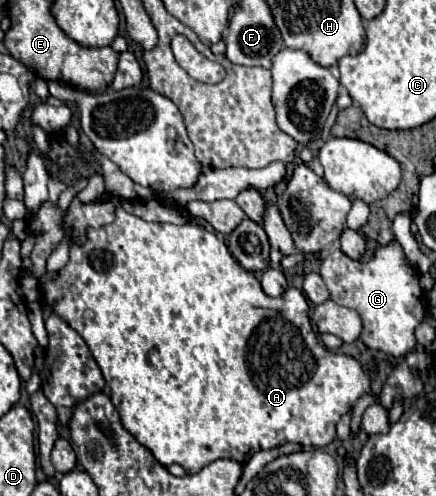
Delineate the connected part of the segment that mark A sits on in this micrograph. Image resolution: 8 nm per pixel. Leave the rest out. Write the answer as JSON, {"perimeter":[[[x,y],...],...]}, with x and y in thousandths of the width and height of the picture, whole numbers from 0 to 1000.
{"perimeter":[[[278,415],[264,419],[264,444],[232,460],[200,460],[195,464],[195,488],[163,492],[158,528],[149,540],[135,544],[131,560],[103,573],[103,601],[122,617],[126,633],[135,633],[163,661],[172,661],[190,685],[200,690],[213,722],[222,726],[236,762],[255,786],[255,810],[264,815],[282,859],[328,895],[337,899],[351,919],[369,935],[415,935],[429,952],[456,952],[466,940],[502,927],[502,923],[530,923],[553,935],[571,931],[576,919],[594,907],[617,907],[626,899],[654,895],[654,891],[686,891],[704,903],[745,903],[768,883],[768,855],[782,839],[791,839],[810,815],[842,790],[851,790],[856,762],[865,754],[865,726],[851,726],[842,742],[805,718],[768,714],[750,706],[732,685],[727,673],[713,661],[709,649],[709,617],[690,585],[663,581],[649,597],[622,601],[599,585],[594,565],[557,544],[548,528],[530,516],[521,492],[502,484],[489,468],[475,468],[470,460],[452,452],[360,452],[360,448],[333,448],[319,435],[296,431]]]}

